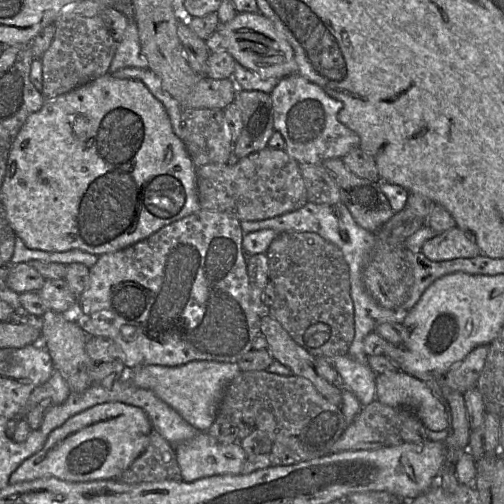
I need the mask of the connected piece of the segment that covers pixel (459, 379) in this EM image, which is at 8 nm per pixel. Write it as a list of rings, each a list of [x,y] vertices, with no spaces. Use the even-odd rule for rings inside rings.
[[[479,345],[463,360],[453,364],[443,376],[443,383],[461,394],[477,387],[477,381],[489,352],[489,345]]]

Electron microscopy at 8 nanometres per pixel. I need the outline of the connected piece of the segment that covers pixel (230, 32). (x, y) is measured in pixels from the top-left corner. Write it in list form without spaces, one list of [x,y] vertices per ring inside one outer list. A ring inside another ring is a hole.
[[[238,12],[231,21],[220,24],[217,31],[225,39],[226,51],[236,62],[262,79],[281,79],[297,73],[293,48],[286,38],[278,33],[271,20],[260,12]]]

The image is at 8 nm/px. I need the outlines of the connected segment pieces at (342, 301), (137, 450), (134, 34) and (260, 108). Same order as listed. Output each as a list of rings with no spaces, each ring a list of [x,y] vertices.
[[[287,232],[278,234],[265,254],[269,263],[269,281],[275,287],[275,300],[268,307],[267,313],[281,324],[298,345],[313,356],[346,356],[355,336],[355,324],[349,267],[341,250],[316,233]]]
[[[123,402],[97,404],[70,417],[48,436],[43,448],[11,474],[10,484],[56,477],[66,481],[117,479],[147,448],[153,426],[139,407]]]
[[[132,3],[122,7],[121,12],[125,13],[125,16],[128,18],[128,25],[122,40],[117,44],[117,50],[108,73],[112,74],[125,67],[148,69],[148,61],[141,50]]]
[[[237,89],[234,103],[239,107],[242,130],[232,152],[238,159],[267,148],[275,132],[271,96],[261,91]]]

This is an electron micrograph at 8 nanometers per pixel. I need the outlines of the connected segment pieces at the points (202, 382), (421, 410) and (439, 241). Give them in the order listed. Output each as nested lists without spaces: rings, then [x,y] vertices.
[[[196,360],[180,366],[146,365],[129,369],[128,377],[137,387],[153,391],[200,432],[207,432],[218,416],[226,386],[240,371],[237,363]]]
[[[400,370],[376,375],[376,399],[391,407],[406,408],[414,412],[424,426],[443,431],[449,419],[438,398],[438,384],[427,383]]]
[[[457,226],[427,240],[421,252],[431,261],[473,258],[481,254],[473,235]]]

